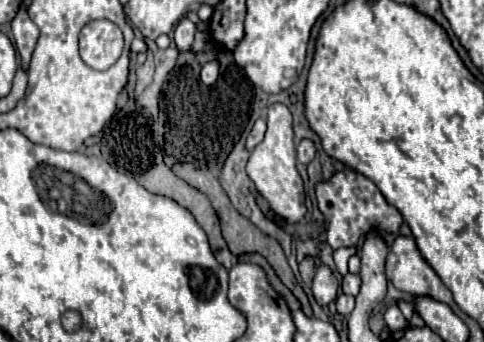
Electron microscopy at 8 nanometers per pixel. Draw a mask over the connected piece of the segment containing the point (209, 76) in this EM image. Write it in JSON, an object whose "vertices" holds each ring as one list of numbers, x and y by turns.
{"vertices":[[210,60,210,62,206,62,206,64,202,66,200,80,202,80,206,86,214,84,216,78,218,78,218,70,220,70,220,62,218,62,218,60]]}

